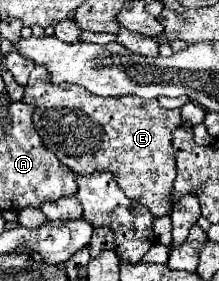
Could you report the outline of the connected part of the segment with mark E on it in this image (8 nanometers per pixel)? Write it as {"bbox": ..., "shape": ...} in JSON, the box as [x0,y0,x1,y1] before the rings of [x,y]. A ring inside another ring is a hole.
{"bbox":[22,64,182,218],"shape":[[[36,64],[34,70],[30,72],[30,80],[28,80],[28,84],[26,84],[26,92],[24,92],[24,98],[22,98],[22,100],[34,106],[34,126],[36,126],[36,132],[40,134],[44,146],[46,146],[50,152],[54,152],[56,158],[58,158],[64,166],[68,166],[72,172],[76,172],[76,174],[80,174],[80,176],[88,176],[88,174],[92,174],[92,172],[96,172],[96,170],[108,170],[108,172],[112,172],[112,174],[116,176],[116,182],[120,184],[120,188],[122,188],[124,192],[128,192],[128,198],[134,198],[134,200],[138,200],[140,204],[144,204],[144,206],[154,214],[154,218],[162,218],[162,216],[168,216],[168,214],[170,214],[170,208],[172,208],[172,198],[170,198],[170,196],[172,196],[172,184],[174,184],[174,180],[176,180],[174,150],[172,150],[170,140],[172,140],[172,132],[182,124],[182,120],[180,120],[180,110],[166,110],[166,108],[162,108],[162,106],[158,104],[156,98],[152,98],[152,100],[140,100],[140,96],[102,98],[102,96],[92,96],[92,94],[88,94],[88,90],[86,90],[86,88],[80,88],[78,84],[52,84],[52,82],[48,80],[48,70],[44,68],[44,64]]]}

